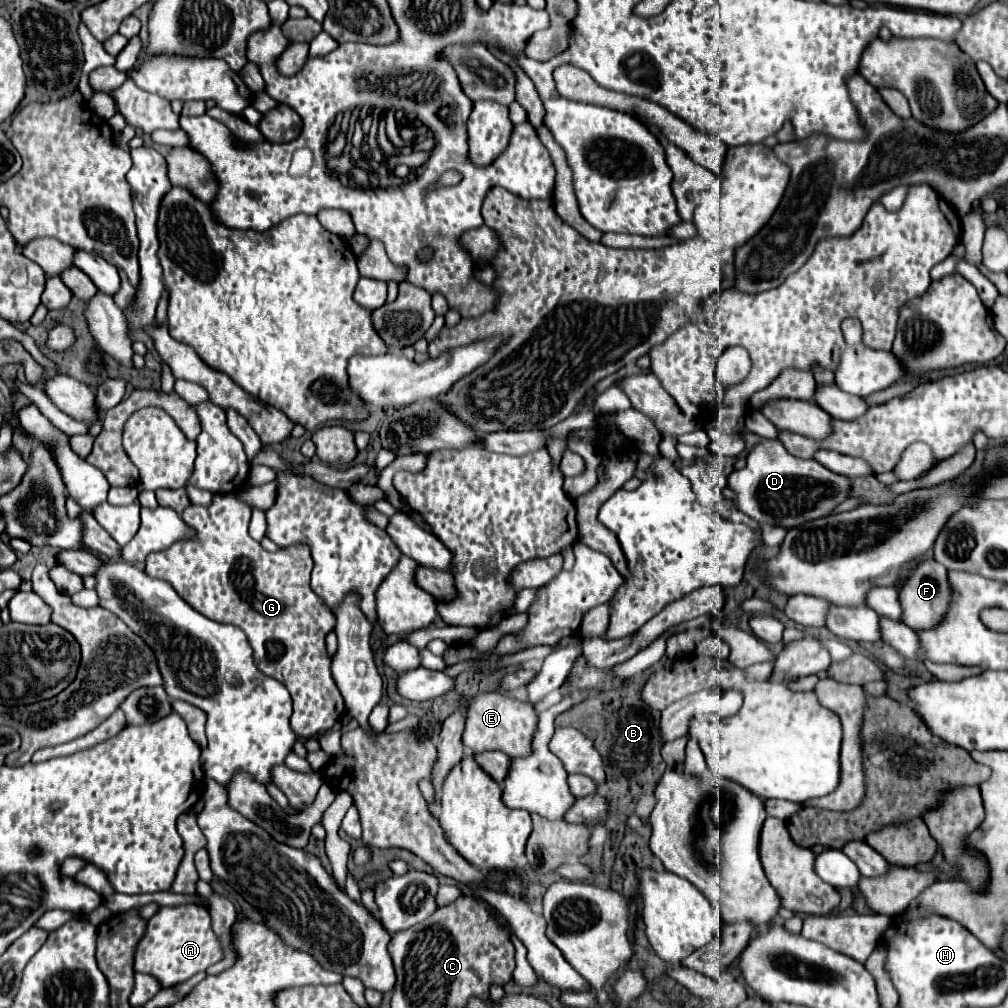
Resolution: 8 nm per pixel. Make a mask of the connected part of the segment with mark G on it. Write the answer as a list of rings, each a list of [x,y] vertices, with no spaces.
[[[215,493],[210,507],[191,504],[184,509],[182,519],[196,531],[196,535],[186,541],[178,541],[178,545],[172,545],[166,551],[150,553],[150,557],[146,557],[146,573],[150,577],[166,579],[186,603],[208,619],[240,627],[254,649],[258,669],[280,681],[290,691],[293,701],[290,726],[294,733],[302,739],[318,737],[320,733],[336,727],[338,719],[346,713],[344,699],[330,673],[330,657],[324,643],[326,635],[334,629],[336,615],[330,607],[326,607],[322,597],[310,589],[312,557],[308,545],[290,545],[278,549],[276,553],[268,553],[248,535],[250,513],[250,507],[234,493]]]

